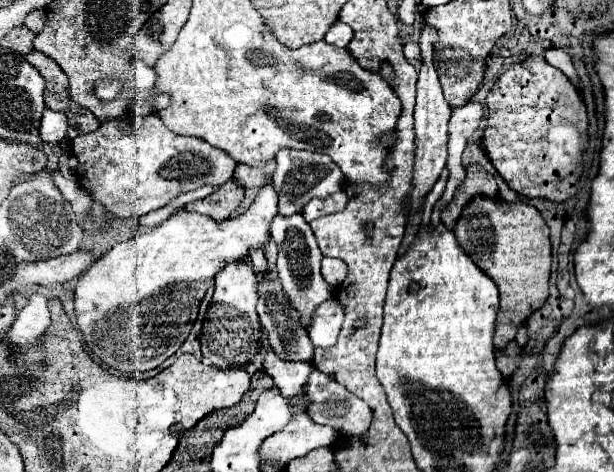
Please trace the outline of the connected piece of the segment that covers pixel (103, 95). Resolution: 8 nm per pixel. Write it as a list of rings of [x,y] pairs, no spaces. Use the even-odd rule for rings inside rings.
[[[99,81],[95,85],[95,95],[99,99],[105,99],[105,101],[111,101],[115,99],[115,95],[121,91],[121,83],[119,81]]]

